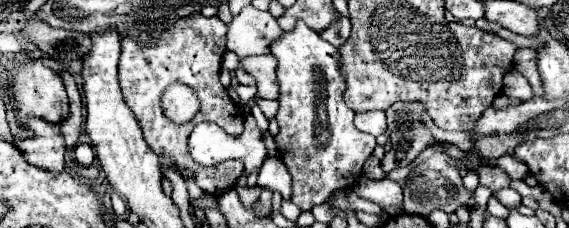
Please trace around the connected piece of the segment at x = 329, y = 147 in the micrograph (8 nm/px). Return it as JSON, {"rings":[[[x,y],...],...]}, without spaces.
{"rings":[[[296,20],[294,28],[290,32],[282,32],[282,36],[270,44],[270,52],[278,60],[276,76],[278,76],[278,84],[280,84],[280,98],[278,98],[280,108],[276,114],[280,132],[274,140],[278,144],[280,158],[286,164],[286,168],[294,180],[292,202],[296,206],[300,206],[302,210],[312,210],[312,206],[326,202],[326,198],[332,192],[350,188],[354,184],[354,180],[362,174],[364,160],[372,154],[372,150],[376,146],[376,138],[360,132],[354,126],[354,122],[352,122],[354,112],[342,100],[344,78],[340,76],[340,70],[336,64],[336,60],[338,60],[336,48],[330,42],[322,40],[318,36],[318,32],[308,28],[304,20]]]}

